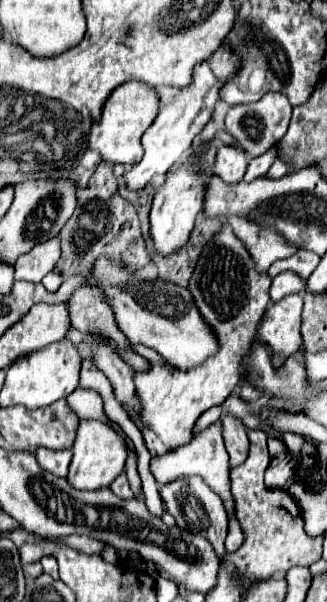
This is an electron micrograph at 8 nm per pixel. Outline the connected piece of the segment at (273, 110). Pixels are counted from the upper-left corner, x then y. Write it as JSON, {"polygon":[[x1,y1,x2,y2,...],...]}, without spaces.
{"polygon":[[265,93,265,97,261,97,255,103,247,103,247,105,235,105,229,109,227,117,225,117,225,129,237,139,237,143,251,155,251,157,259,157,261,153,265,153,271,145,275,145,287,131,289,119,291,119,291,105,289,99,281,93]]}

